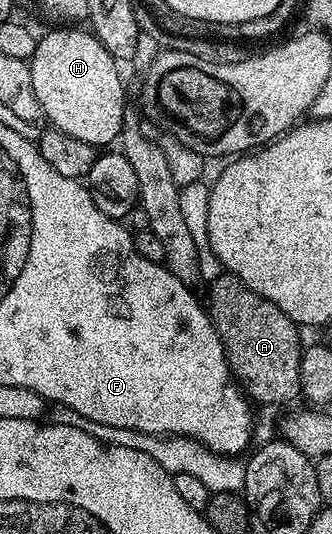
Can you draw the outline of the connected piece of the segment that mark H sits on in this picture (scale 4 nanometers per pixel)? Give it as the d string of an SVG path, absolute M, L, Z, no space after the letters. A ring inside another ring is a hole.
M59 26L56 32L38 37L29 61L33 90L54 127L81 138L81 142L102 146L110 140L118 141L123 131L123 80L119 77L120 65L94 32L79 28Z

